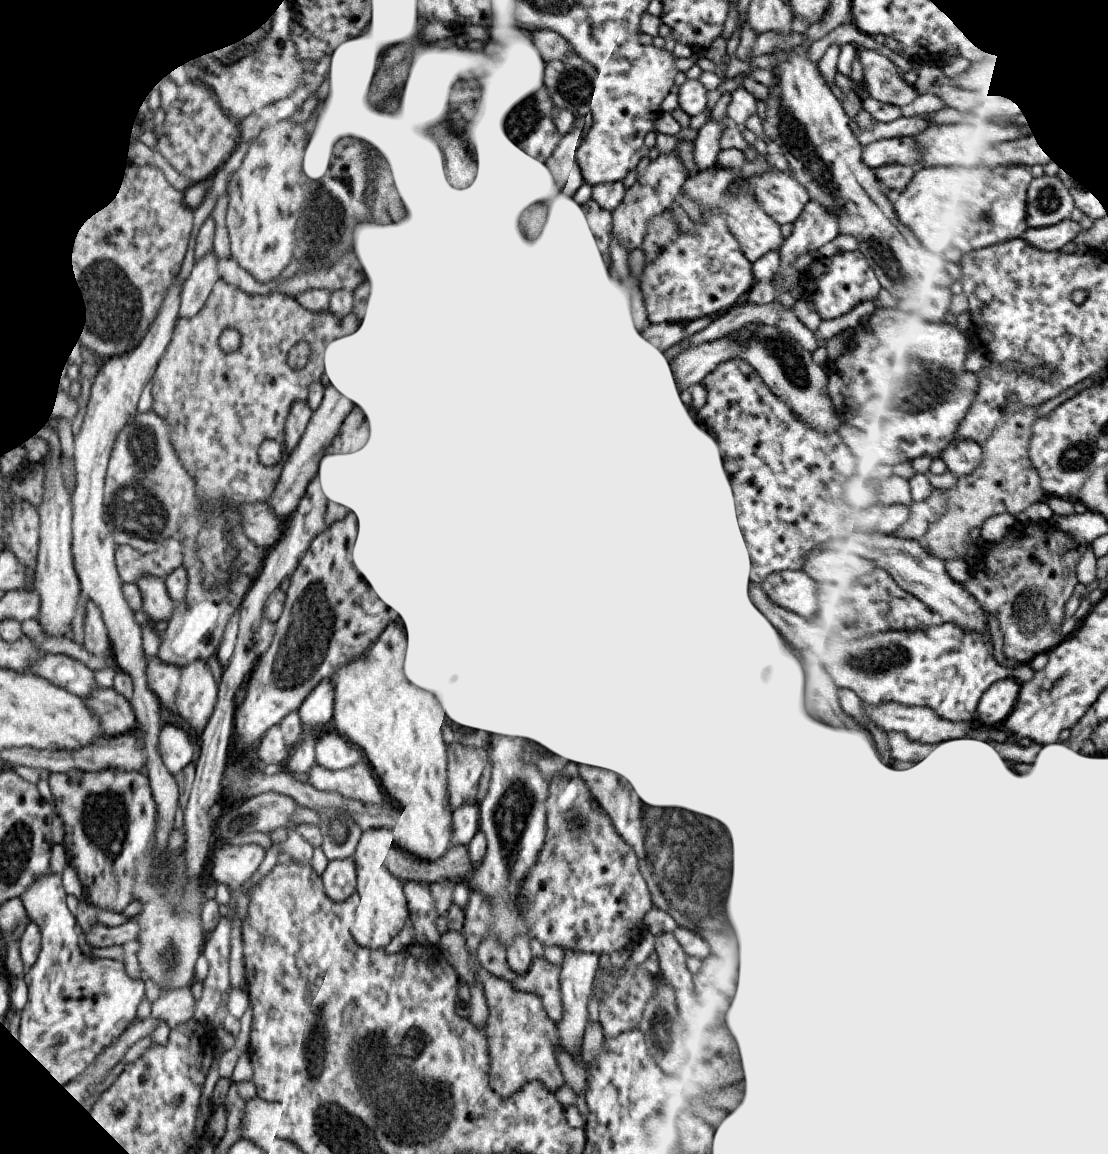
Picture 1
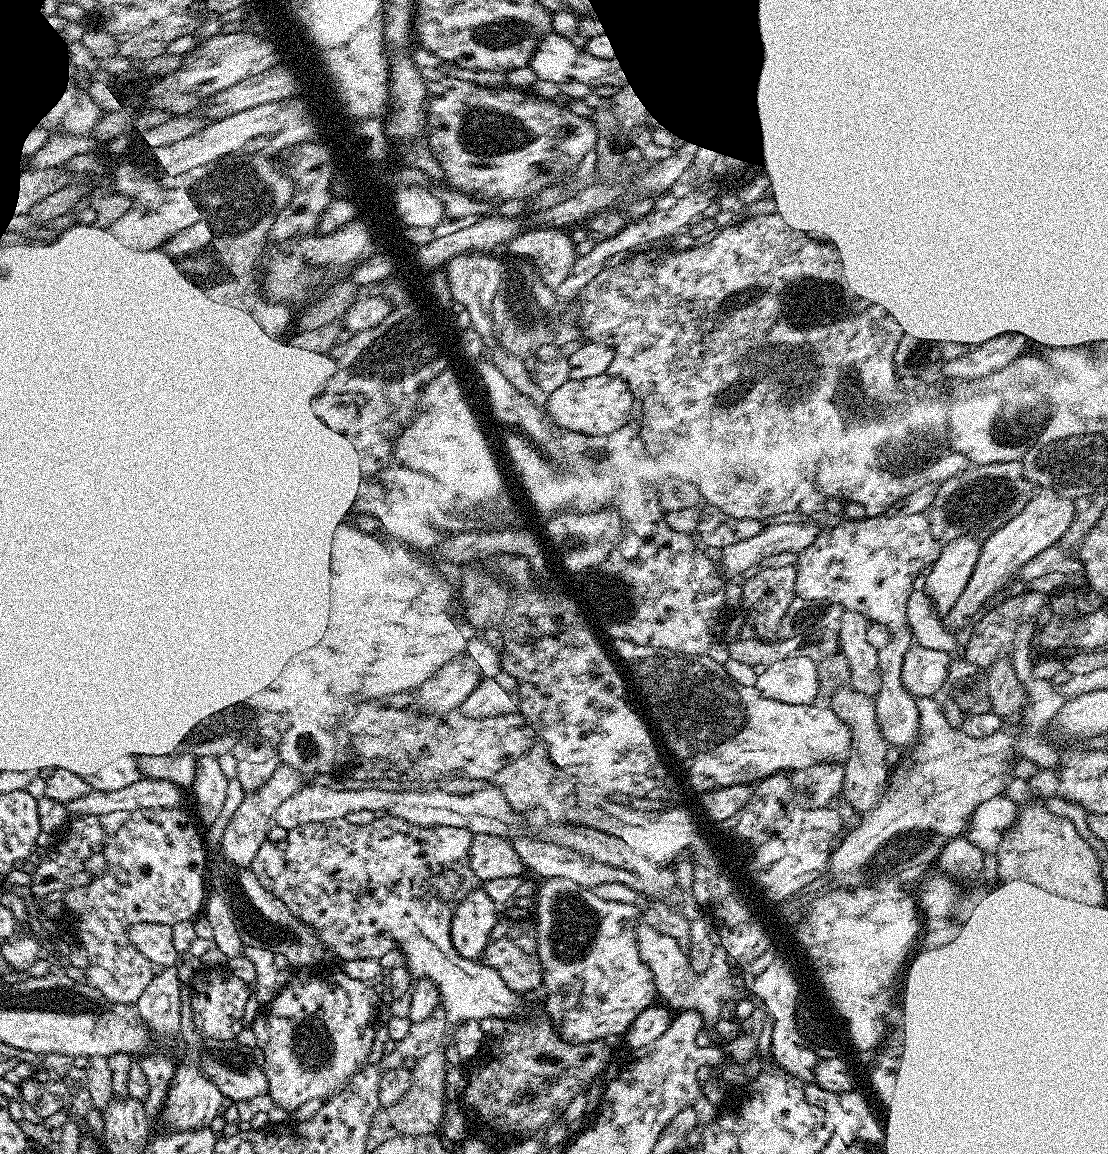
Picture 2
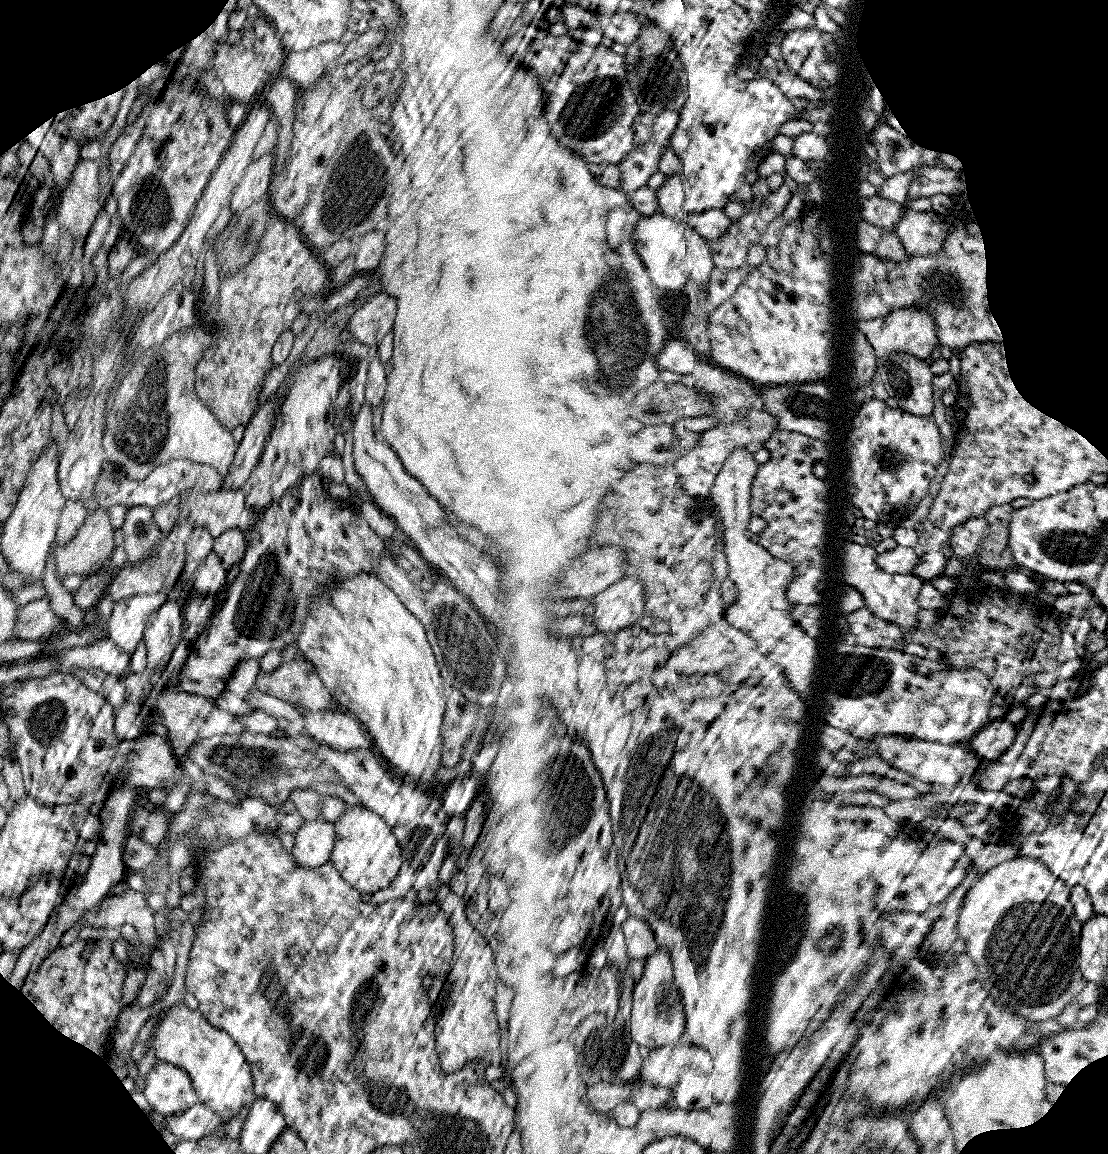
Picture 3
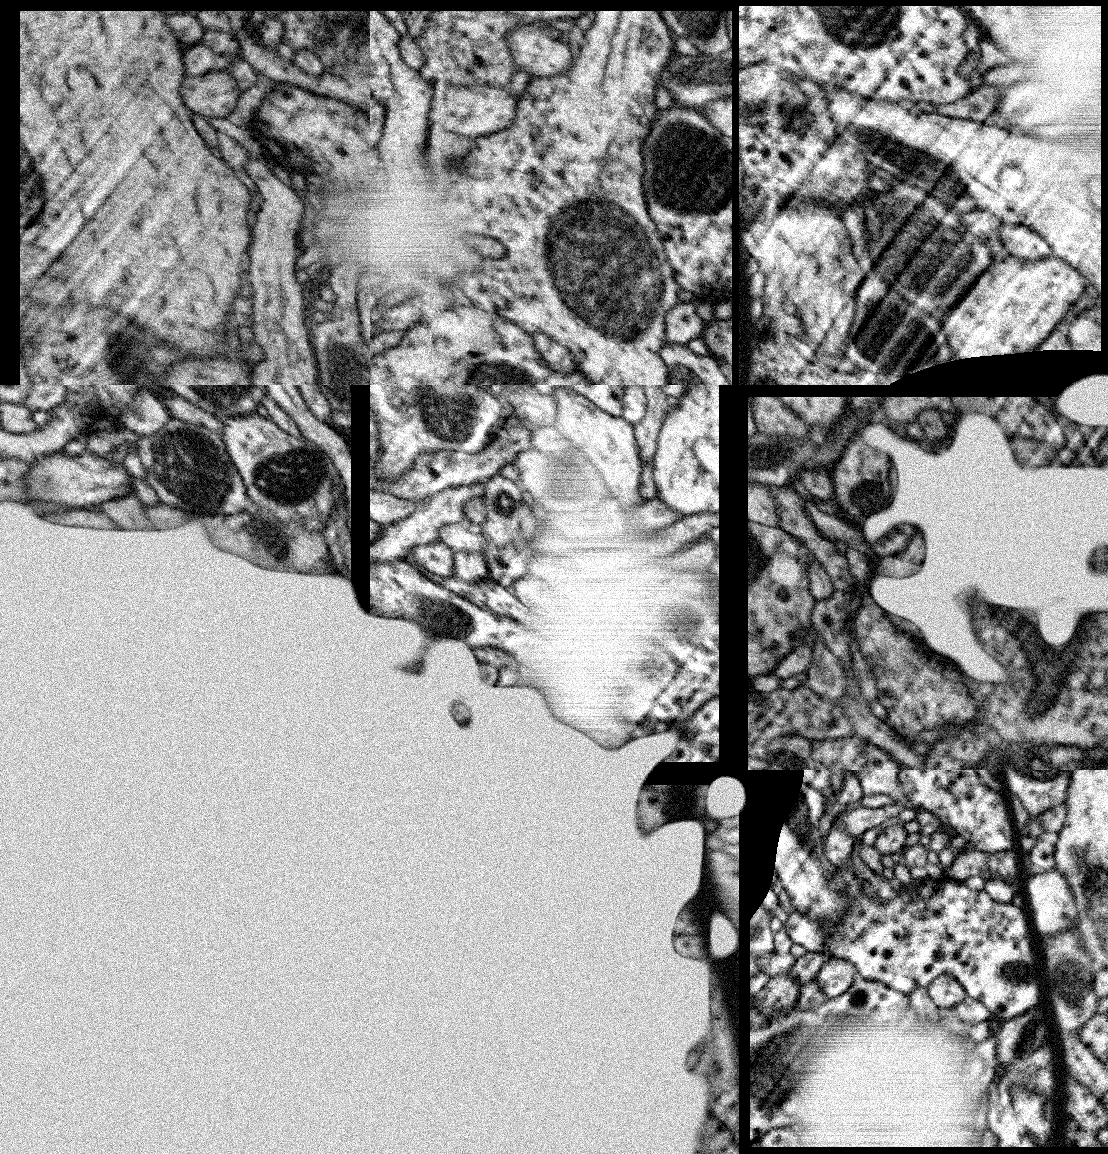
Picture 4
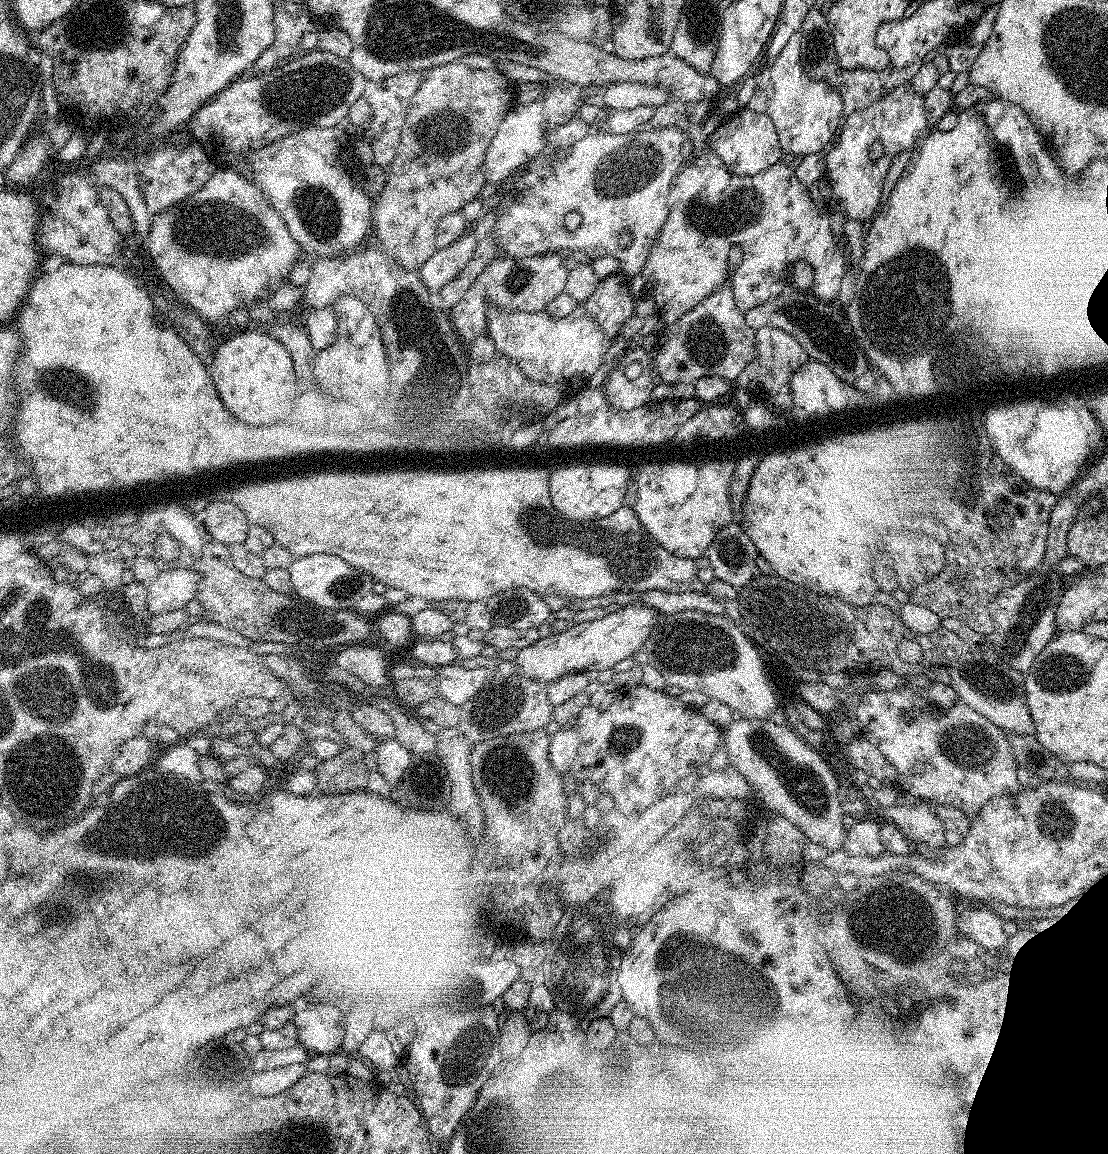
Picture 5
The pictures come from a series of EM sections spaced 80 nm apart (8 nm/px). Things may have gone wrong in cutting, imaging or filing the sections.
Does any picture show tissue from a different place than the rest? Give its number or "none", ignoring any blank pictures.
5

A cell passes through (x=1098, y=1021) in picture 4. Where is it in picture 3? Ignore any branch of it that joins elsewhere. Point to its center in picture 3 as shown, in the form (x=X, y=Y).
(x=696, y=468)

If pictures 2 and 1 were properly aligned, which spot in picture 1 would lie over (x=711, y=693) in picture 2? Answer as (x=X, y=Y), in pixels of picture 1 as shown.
(x=703, y=898)

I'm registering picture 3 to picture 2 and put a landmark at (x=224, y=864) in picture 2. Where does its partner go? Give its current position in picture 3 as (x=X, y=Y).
(x=786, y=404)

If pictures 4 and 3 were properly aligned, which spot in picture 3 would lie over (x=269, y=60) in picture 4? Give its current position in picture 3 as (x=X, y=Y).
(x=309, y=318)

